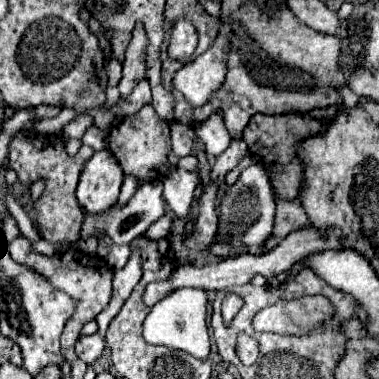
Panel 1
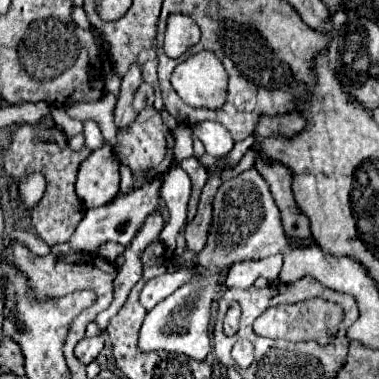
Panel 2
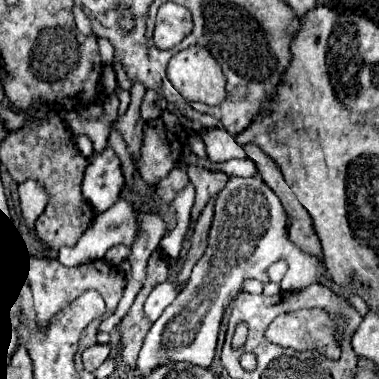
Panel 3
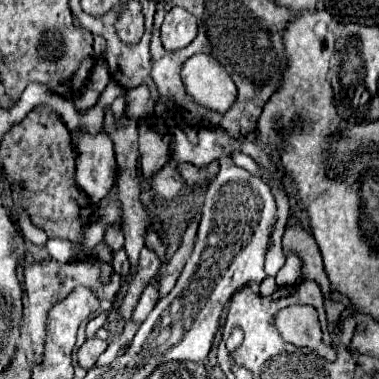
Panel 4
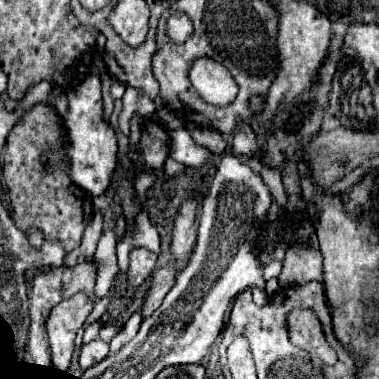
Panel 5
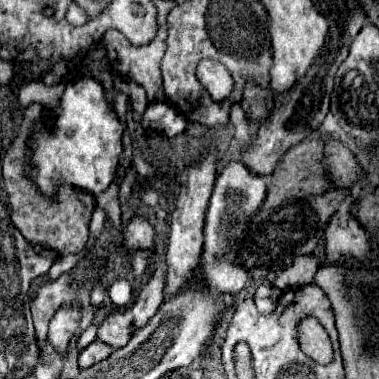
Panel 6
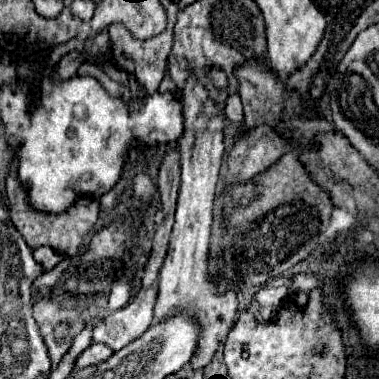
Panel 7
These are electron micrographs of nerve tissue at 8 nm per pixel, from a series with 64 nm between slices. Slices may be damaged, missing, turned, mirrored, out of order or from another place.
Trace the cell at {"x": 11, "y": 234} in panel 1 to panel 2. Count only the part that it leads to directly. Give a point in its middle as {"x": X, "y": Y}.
{"x": 41, "y": 249}

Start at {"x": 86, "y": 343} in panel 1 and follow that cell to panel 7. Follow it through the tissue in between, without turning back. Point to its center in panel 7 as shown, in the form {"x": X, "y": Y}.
{"x": 96, "y": 353}

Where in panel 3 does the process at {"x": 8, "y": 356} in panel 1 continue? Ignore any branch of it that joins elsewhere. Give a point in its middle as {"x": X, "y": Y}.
{"x": 19, "y": 374}

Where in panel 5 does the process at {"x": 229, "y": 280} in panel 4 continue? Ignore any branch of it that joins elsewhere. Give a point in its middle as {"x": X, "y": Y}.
{"x": 226, "y": 261}

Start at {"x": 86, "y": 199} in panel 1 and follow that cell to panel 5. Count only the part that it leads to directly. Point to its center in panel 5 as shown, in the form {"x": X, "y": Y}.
{"x": 92, "y": 144}

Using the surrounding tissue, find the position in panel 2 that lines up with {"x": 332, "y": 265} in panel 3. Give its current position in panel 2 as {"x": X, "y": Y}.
{"x": 326, "y": 259}

